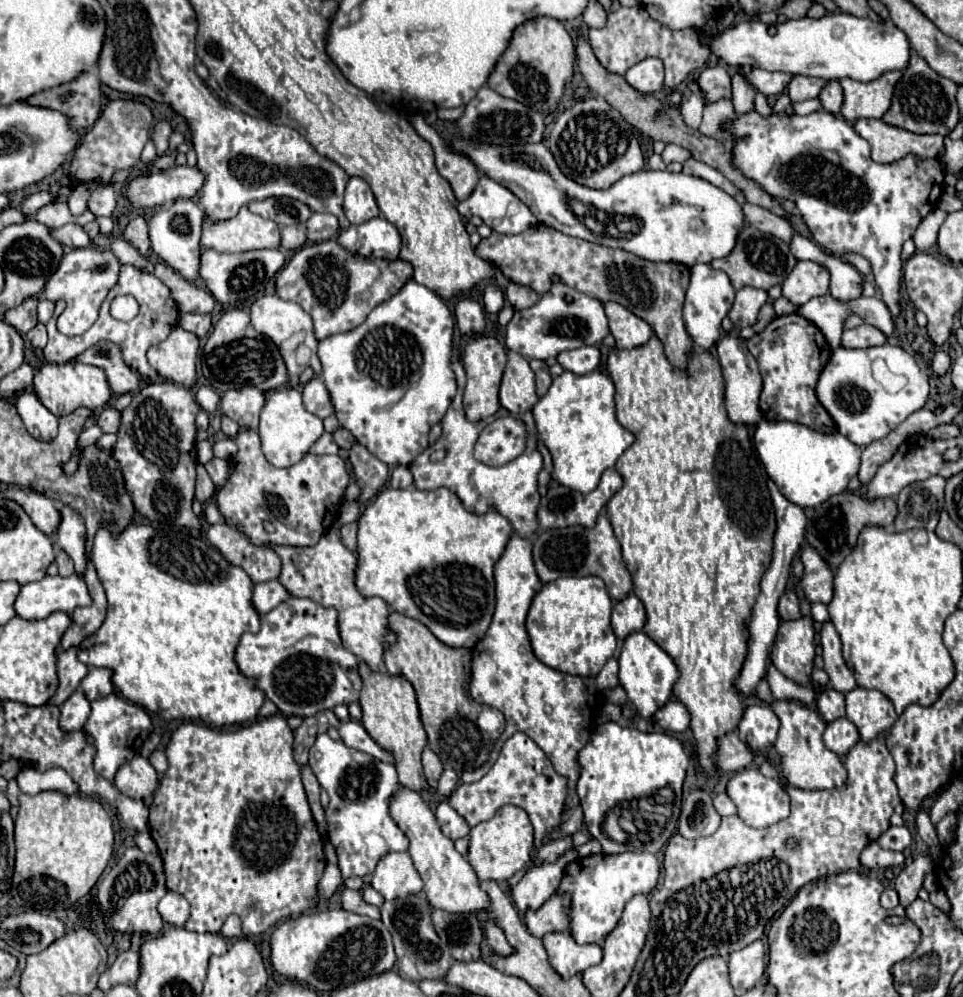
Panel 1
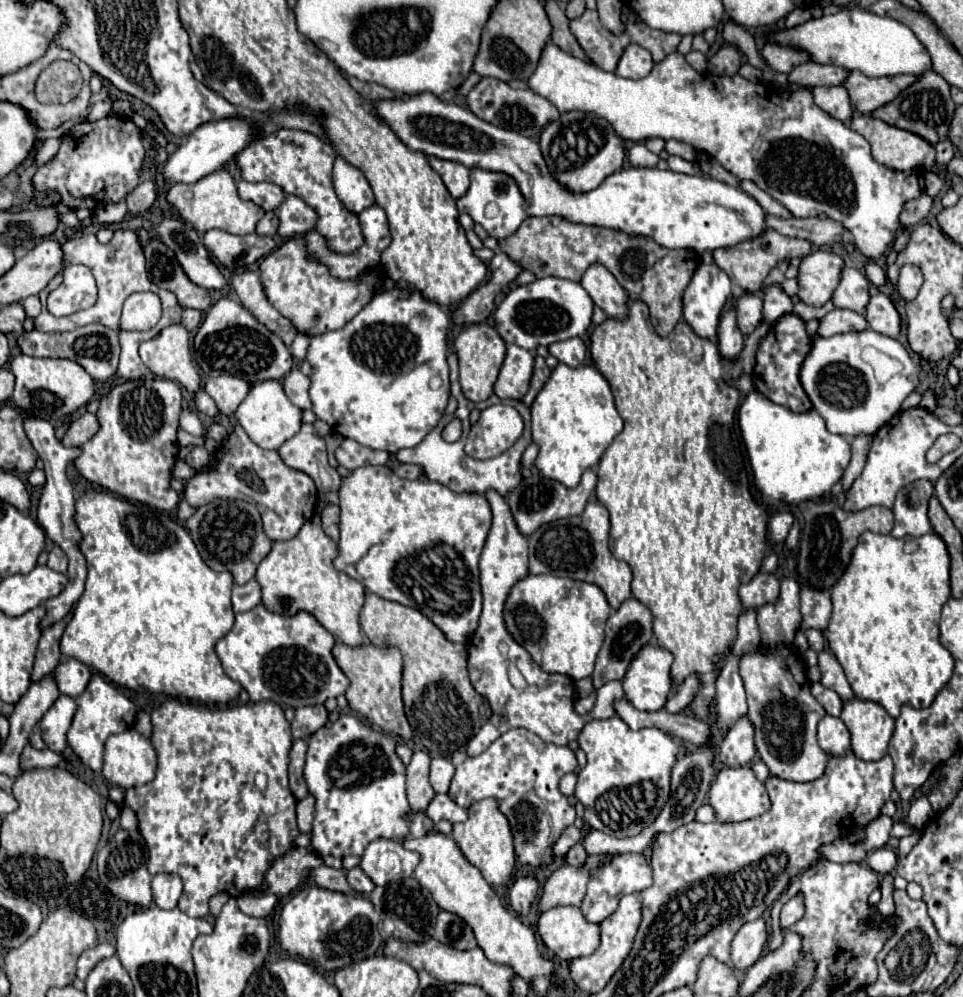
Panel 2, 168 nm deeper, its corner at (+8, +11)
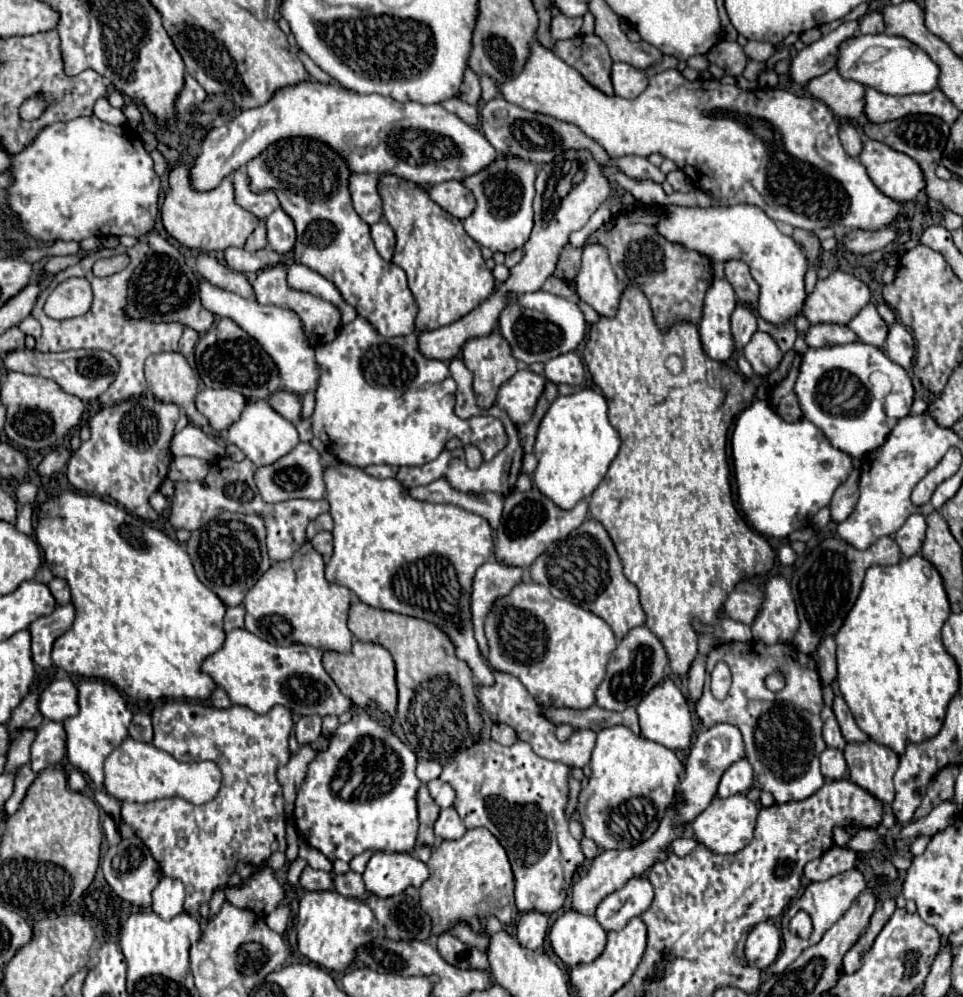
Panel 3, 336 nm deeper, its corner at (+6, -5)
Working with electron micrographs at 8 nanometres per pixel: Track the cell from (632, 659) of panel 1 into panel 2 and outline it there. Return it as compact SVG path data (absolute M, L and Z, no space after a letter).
M656 644L644 646L632 660L622 686L626 698L644 712L658 712L664 708L670 690L672 654Z

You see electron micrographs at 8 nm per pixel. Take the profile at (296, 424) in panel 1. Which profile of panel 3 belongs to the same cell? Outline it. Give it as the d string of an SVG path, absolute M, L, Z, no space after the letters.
M266 400L248 402L242 416L240 416L240 420L230 426L226 440L236 444L246 454L246 458L250 458L256 466L274 464L282 456L292 452L296 448L296 444L300 442L296 426L290 420L286 420L284 416L280 416Z

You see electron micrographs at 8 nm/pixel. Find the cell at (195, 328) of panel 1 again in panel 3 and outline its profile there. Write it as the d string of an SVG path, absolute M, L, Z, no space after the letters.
M186 328L184 334L182 334L182 338L180 338L180 348L178 348L178 352L182 352L184 356L188 356L190 352L194 352L194 346L196 346L198 338L200 338L200 334L198 334L196 330Z

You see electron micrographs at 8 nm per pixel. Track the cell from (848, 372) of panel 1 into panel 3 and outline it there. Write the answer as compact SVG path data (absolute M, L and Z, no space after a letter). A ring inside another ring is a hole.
M864 342L810 348L802 356L794 392L800 400L804 418L822 430L834 448L850 454L852 458L862 458L864 454L882 446L898 420L908 416L914 398L908 372L894 364L880 348ZM874 370L884 372L892 380L892 392L884 400L876 400L870 392L868 376Z

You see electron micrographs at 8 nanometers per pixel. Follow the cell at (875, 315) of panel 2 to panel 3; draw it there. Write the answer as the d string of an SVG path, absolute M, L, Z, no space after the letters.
M900 322L890 324L884 352L888 354L890 360L900 364L902 368L906 370L910 368L912 358L914 358L914 340L912 340L912 334Z

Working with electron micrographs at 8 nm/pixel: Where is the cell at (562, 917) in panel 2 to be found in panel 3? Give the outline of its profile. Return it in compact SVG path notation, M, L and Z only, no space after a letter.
M568 910L562 914L548 932L554 954L568 966L594 962L606 946L606 932L594 916L582 916Z

